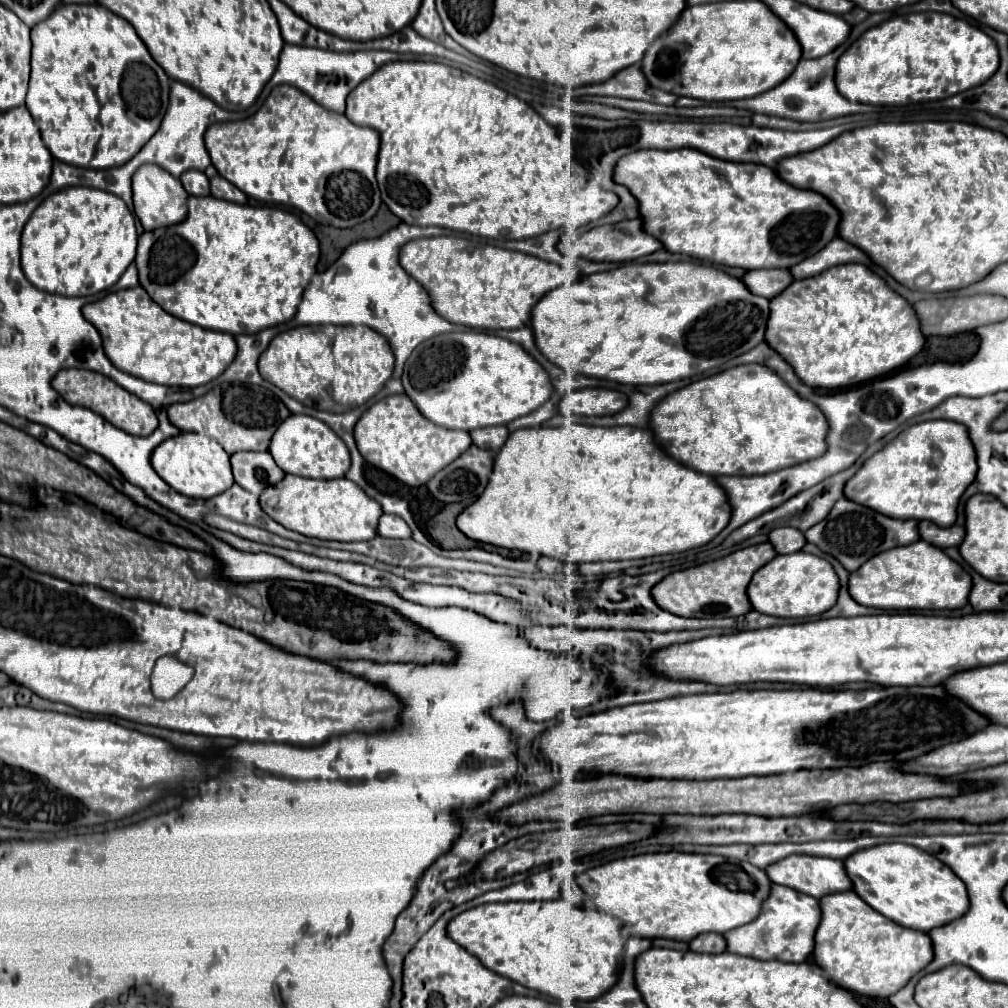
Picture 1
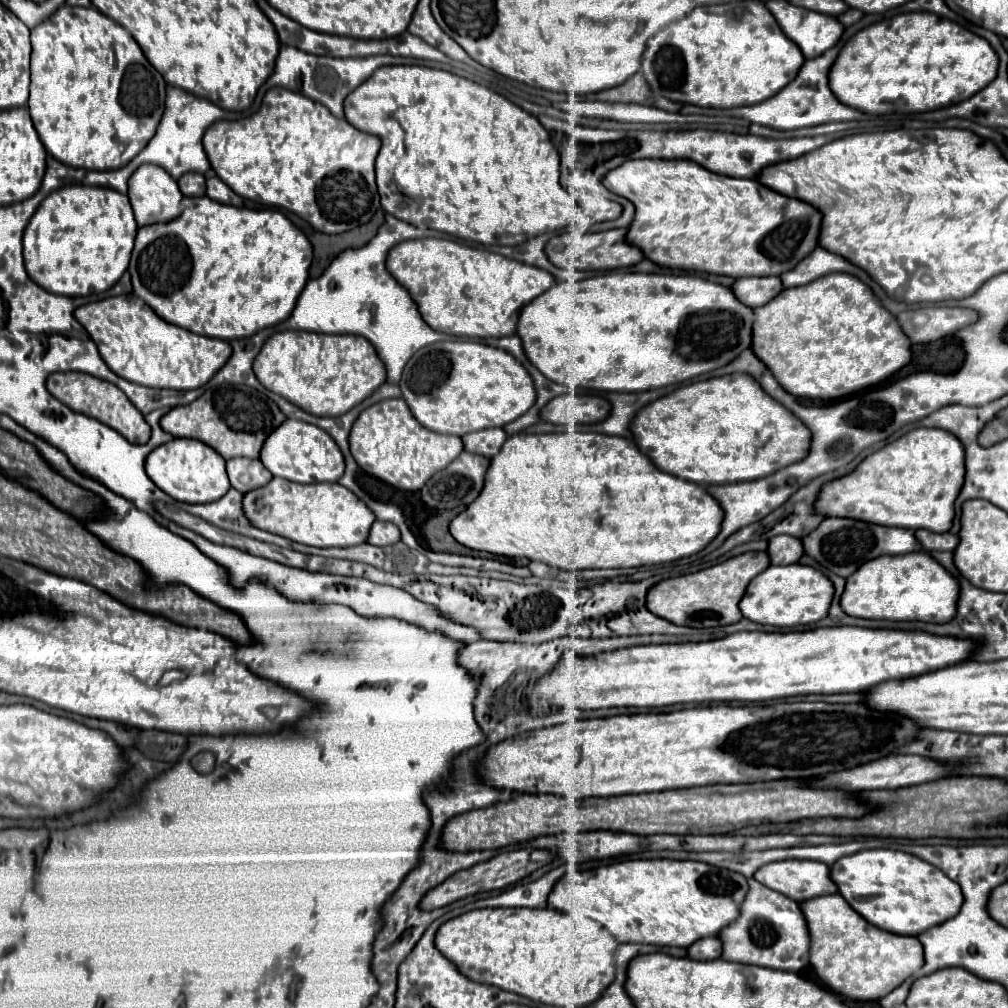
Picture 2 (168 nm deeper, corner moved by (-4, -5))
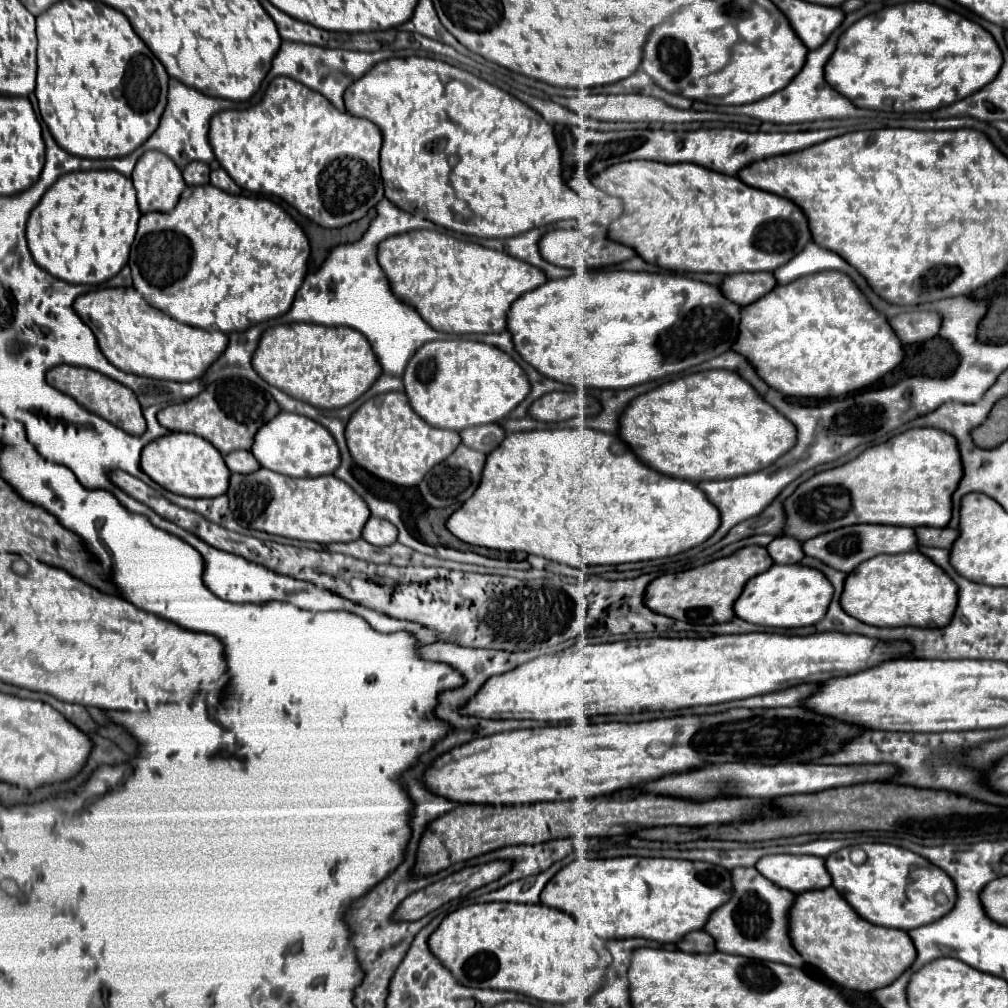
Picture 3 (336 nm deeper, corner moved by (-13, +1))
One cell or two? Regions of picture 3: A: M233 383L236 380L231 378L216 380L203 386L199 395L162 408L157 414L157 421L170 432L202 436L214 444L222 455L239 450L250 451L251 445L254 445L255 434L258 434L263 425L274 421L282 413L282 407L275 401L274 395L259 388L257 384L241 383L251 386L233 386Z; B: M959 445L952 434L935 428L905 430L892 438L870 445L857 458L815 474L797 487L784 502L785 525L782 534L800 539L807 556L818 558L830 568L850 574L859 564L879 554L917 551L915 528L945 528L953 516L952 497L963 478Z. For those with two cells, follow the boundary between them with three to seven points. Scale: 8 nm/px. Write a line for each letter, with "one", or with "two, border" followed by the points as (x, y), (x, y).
A: one
B: two, border (913, 529), (907, 525), (853, 523), (816, 534), (801, 542)

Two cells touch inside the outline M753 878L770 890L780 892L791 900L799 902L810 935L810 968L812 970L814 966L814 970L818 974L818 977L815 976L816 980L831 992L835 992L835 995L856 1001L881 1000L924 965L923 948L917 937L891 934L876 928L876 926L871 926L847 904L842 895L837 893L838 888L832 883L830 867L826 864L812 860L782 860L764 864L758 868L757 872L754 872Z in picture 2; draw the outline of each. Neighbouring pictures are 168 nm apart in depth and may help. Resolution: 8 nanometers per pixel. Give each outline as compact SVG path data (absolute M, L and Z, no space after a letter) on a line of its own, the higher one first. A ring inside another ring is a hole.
M790 859L764 864L754 872L753 878L799 903L838 892L830 879L830 867L812 860Z
M838 893L804 900L799 903L799 907L806 920L806 925L808 925L810 935L810 968L812 970L814 966L814 970L818 974L818 977L815 976L818 982L841 998L846 997L846 999L851 998L856 1001L881 1000L924 965L923 948L917 937L891 934L876 926L871 926Z

